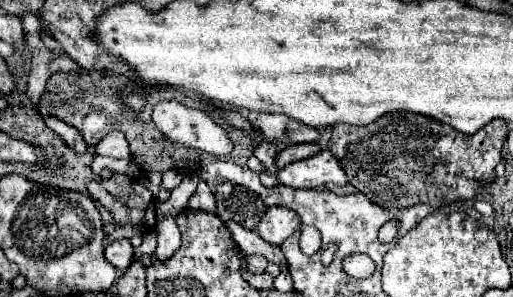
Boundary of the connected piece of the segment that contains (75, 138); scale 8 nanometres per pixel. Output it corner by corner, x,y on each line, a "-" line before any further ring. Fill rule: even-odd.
46,116
44,122
46,122
46,126
48,126
54,134
58,134
58,136
66,142
66,146
70,146
76,154
86,154
86,142
82,140
82,134
80,134
76,128
72,128
70,124
66,124
66,122
58,120
58,118
52,118
52,116

